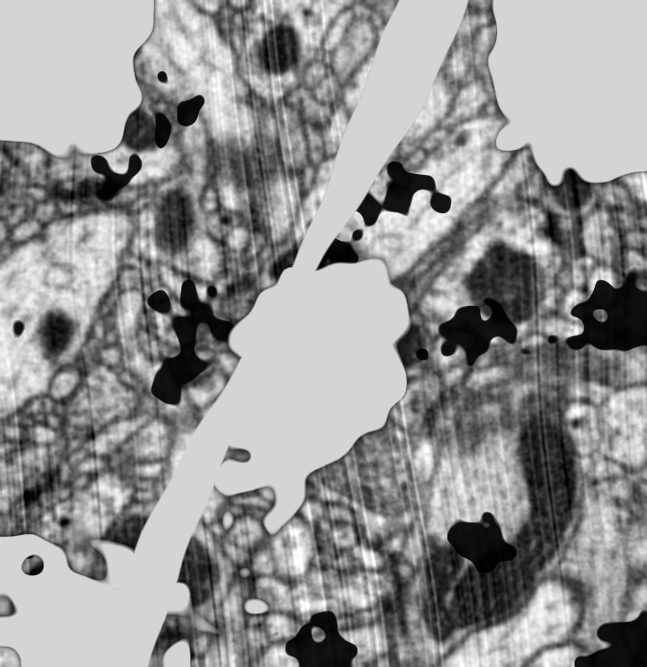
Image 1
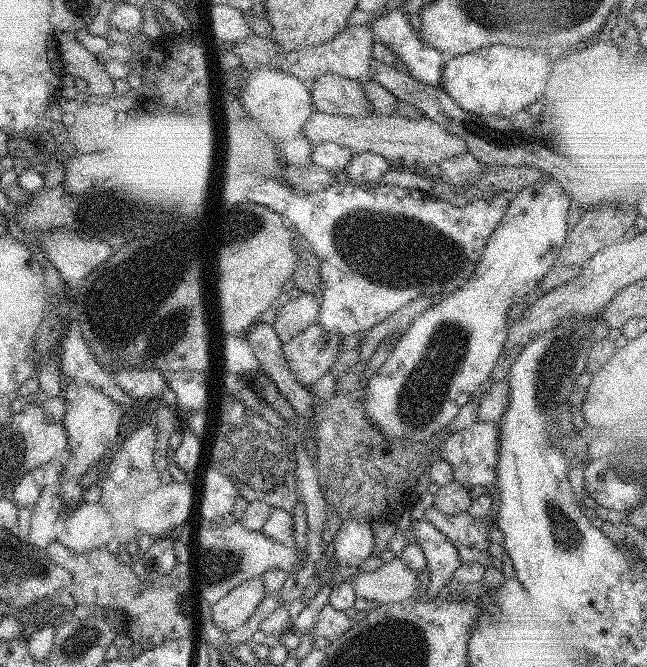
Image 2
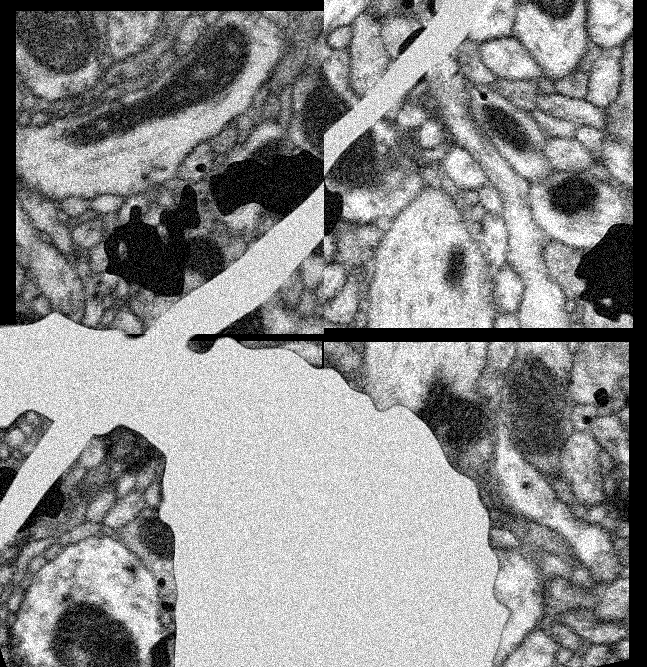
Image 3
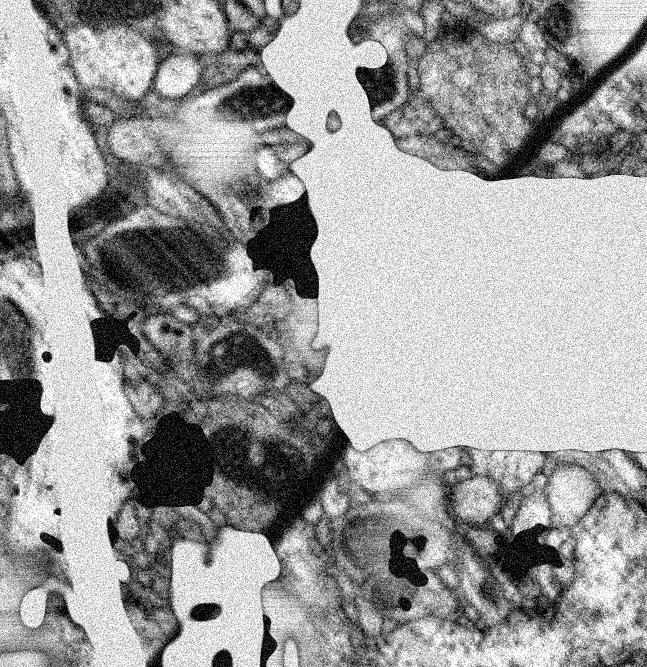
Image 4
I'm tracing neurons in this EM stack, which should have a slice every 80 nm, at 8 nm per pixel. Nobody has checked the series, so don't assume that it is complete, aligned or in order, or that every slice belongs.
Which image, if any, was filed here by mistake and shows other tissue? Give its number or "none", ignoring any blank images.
none

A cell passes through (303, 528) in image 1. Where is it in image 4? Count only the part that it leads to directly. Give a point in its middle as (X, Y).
(475, 502)

